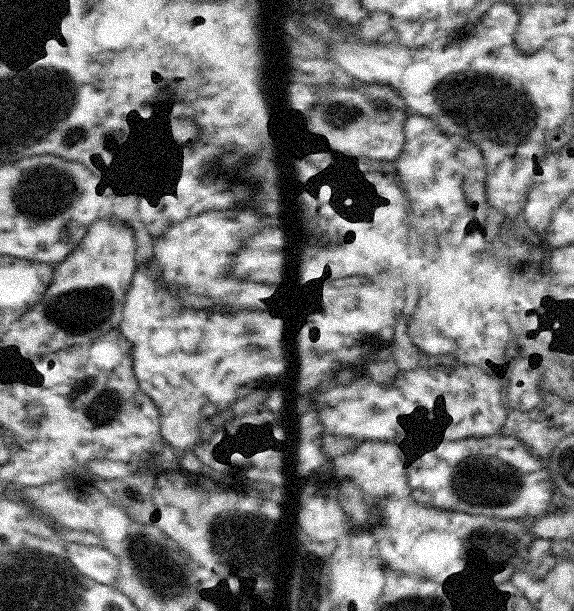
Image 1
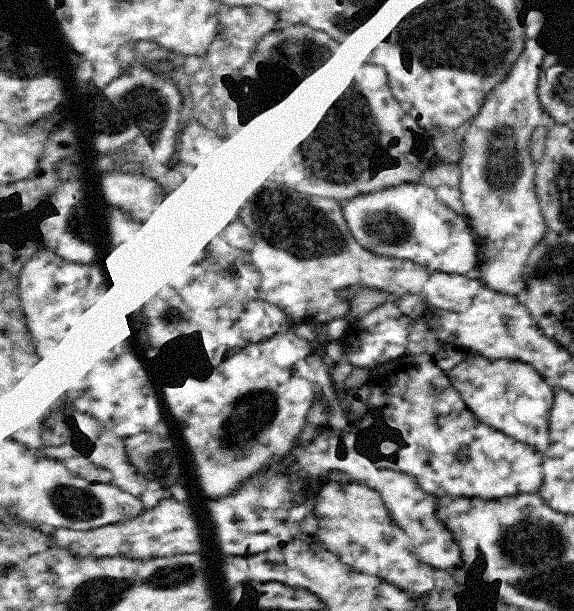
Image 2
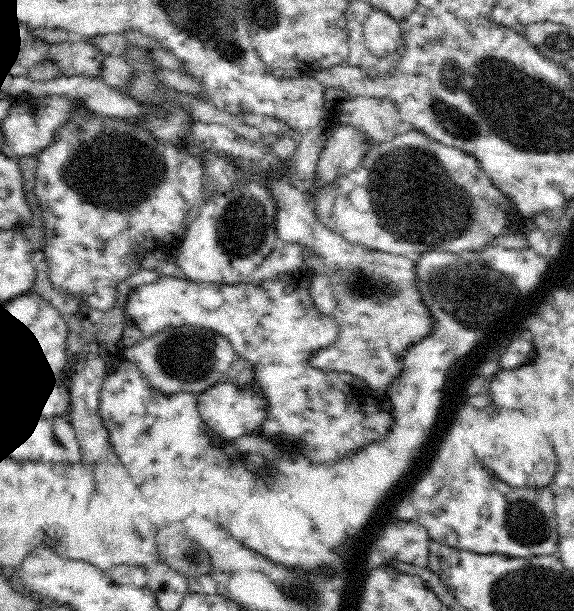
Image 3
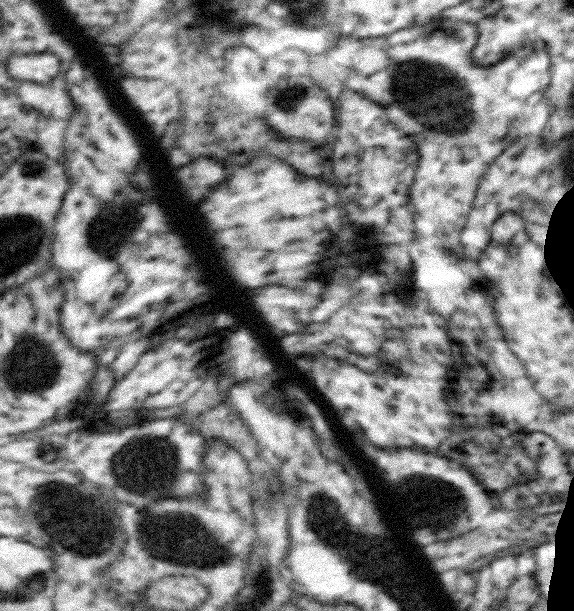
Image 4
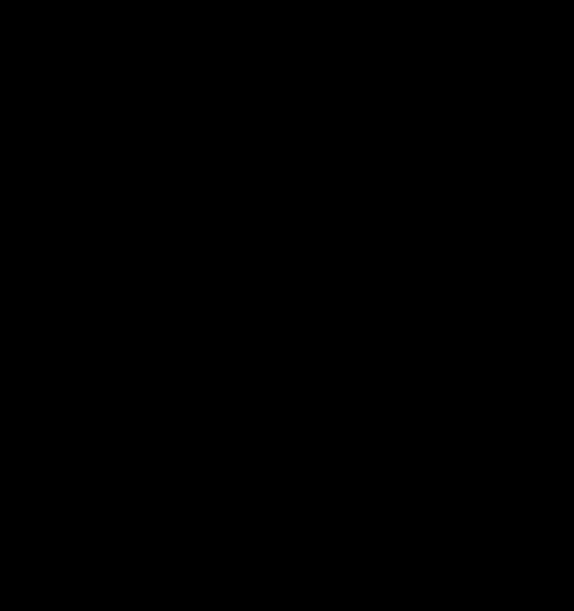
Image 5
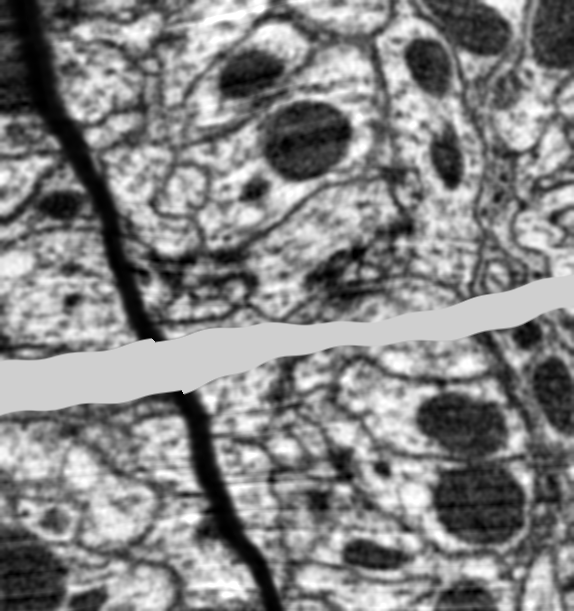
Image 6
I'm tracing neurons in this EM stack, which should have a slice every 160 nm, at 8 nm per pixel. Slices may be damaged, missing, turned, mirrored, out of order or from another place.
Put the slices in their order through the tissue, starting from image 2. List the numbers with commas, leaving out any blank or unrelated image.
2, 3, 6, 1, 4

